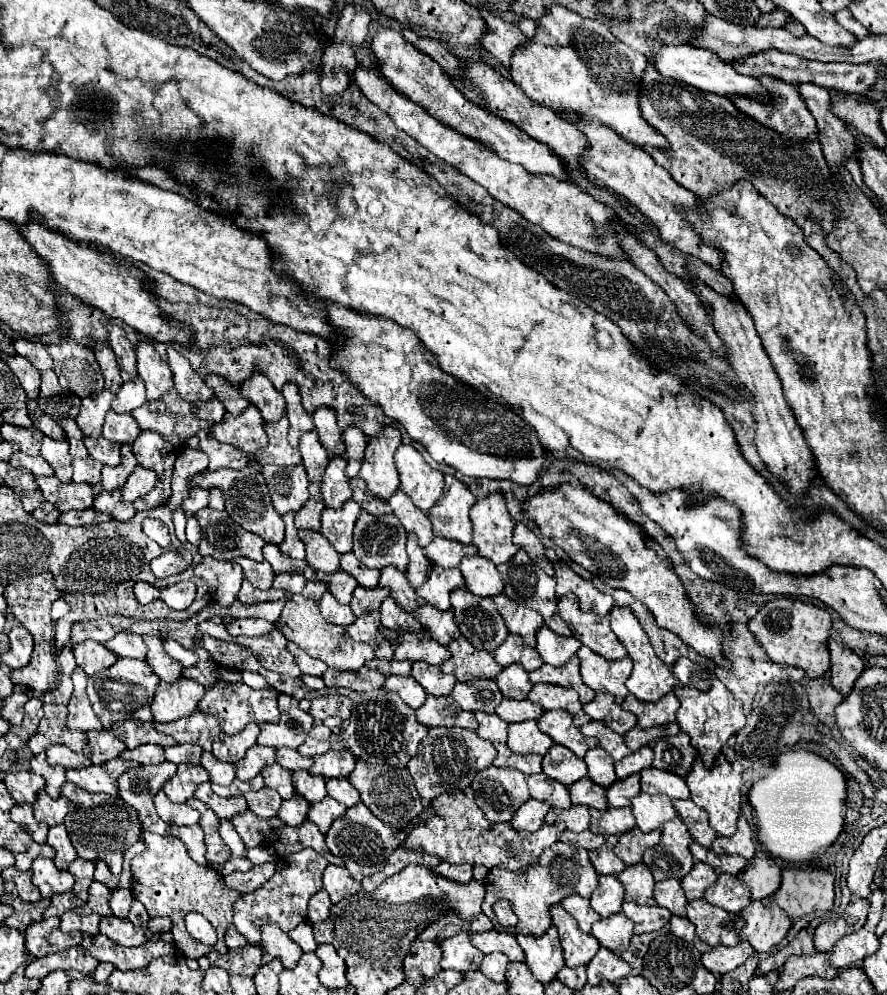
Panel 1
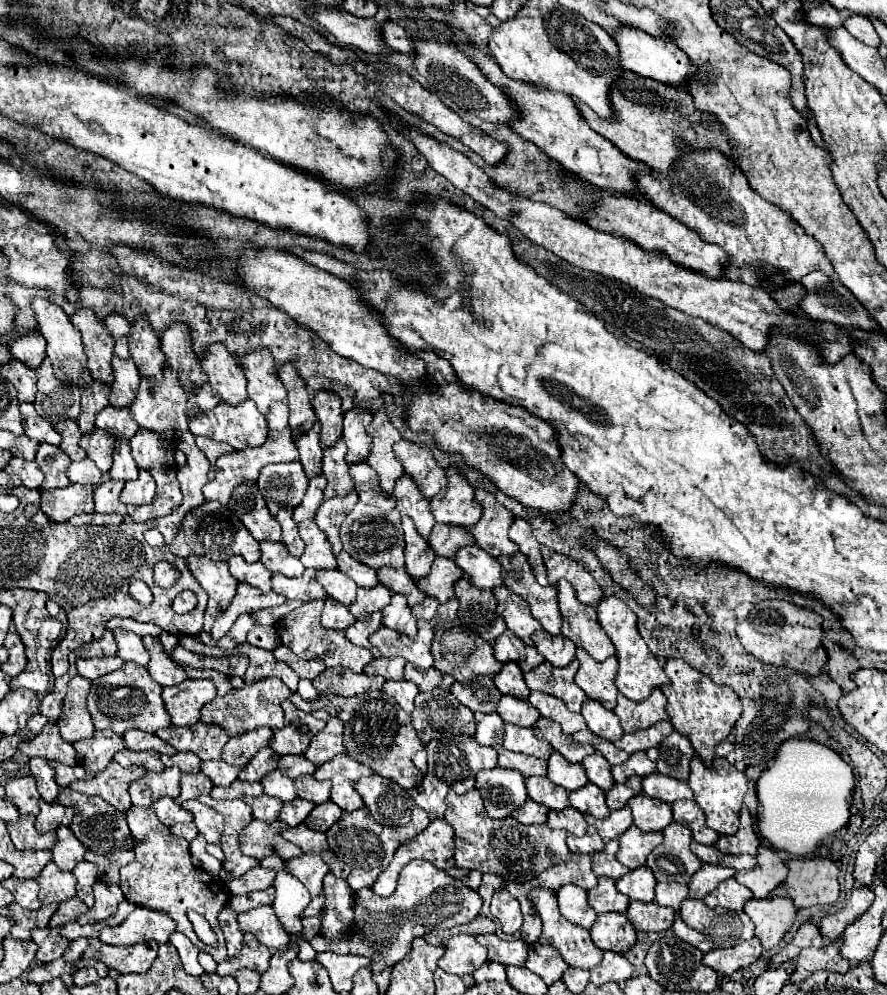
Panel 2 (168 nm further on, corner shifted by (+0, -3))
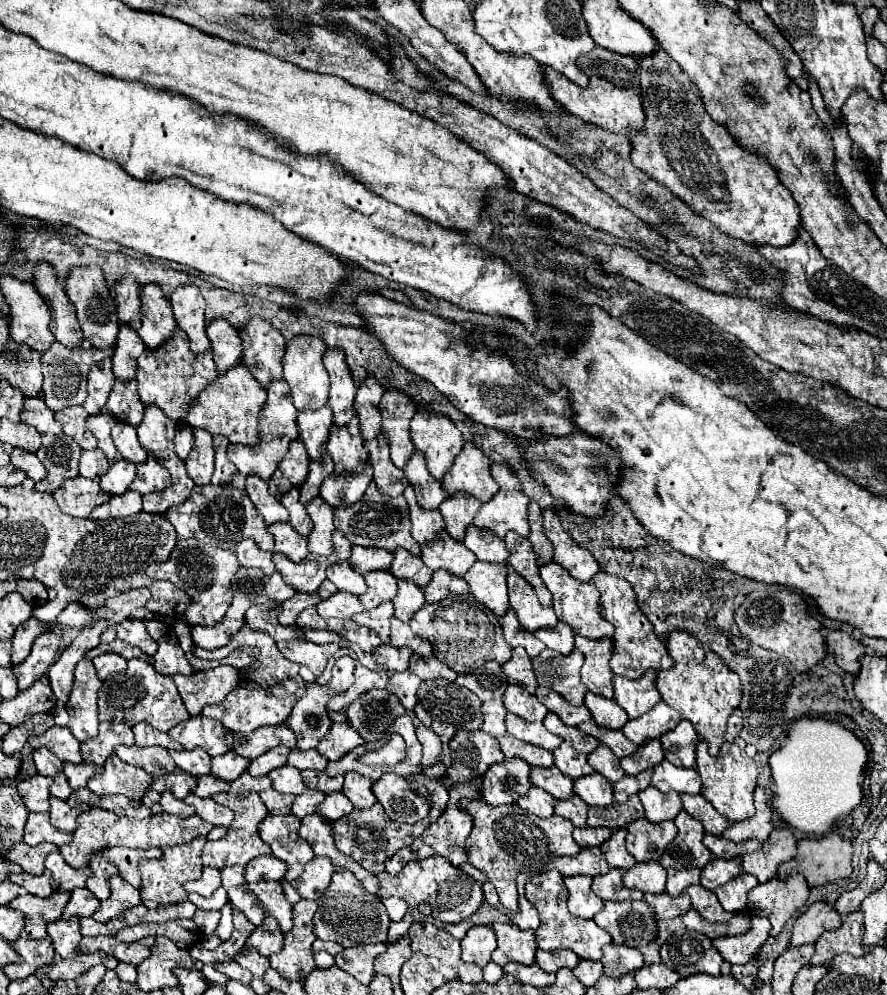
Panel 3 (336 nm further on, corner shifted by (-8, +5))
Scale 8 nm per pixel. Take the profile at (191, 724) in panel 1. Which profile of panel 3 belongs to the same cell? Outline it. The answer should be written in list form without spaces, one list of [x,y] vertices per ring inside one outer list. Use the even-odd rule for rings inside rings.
[[[205,716],[189,718],[167,732],[173,740],[183,744],[183,748],[203,748],[209,756],[225,754],[233,748],[231,732],[219,722]]]

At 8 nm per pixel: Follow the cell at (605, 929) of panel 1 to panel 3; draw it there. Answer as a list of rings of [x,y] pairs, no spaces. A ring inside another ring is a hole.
[[[645,900],[605,902],[593,920],[605,928],[617,944],[643,948],[657,938],[655,916]]]

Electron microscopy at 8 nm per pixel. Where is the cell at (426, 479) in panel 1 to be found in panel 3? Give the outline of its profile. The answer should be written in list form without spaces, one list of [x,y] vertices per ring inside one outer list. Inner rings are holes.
[[[419,410],[411,420],[411,442],[425,454],[427,468],[435,480],[443,480],[463,448],[463,438],[451,418]]]

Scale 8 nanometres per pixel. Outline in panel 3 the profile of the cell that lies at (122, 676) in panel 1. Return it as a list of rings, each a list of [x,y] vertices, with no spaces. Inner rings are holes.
[[[133,658],[129,660],[125,672],[103,680],[103,686],[99,690],[99,718],[101,722],[115,722],[127,726],[149,722],[153,728],[167,732],[175,724],[187,720],[189,714],[177,692],[173,678],[155,672],[155,668],[147,660]]]

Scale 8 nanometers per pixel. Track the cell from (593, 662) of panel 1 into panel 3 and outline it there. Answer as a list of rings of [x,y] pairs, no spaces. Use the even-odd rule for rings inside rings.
[[[575,636],[575,646],[585,656],[585,664],[581,668],[583,684],[599,696],[613,698],[613,672],[609,668],[609,660],[613,656],[613,638],[589,640]]]

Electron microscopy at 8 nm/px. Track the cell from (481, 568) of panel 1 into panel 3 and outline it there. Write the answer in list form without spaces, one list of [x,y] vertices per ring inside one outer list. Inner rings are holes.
[[[469,526],[463,544],[483,562],[491,564],[507,564],[507,548],[503,540],[493,536],[493,532],[481,530],[477,526]]]

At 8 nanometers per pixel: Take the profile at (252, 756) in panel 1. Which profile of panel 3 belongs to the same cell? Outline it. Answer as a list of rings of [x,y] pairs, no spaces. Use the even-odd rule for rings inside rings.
[[[277,746],[277,748],[273,748],[273,750],[261,754],[259,758],[251,760],[247,772],[249,772],[251,776],[265,776],[265,774],[269,774],[269,772],[275,770],[275,768],[285,766],[285,764],[287,764],[287,754],[289,754],[289,748]]]

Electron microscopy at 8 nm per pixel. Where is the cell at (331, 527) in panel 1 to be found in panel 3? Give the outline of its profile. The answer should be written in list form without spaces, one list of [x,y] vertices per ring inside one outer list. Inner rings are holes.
[[[367,466],[363,472],[359,474],[331,474],[323,486],[321,486],[321,498],[331,506],[331,508],[343,508],[349,506],[357,500],[361,500],[361,496],[365,494],[369,482],[373,480],[373,470],[371,466]]]

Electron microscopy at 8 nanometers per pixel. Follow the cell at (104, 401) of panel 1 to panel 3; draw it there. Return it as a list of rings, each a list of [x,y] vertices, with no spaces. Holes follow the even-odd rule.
[[[105,358],[105,360],[93,364],[93,368],[89,372],[89,380],[87,380],[87,400],[85,400],[83,408],[93,416],[101,414],[101,408],[105,406],[105,400],[107,400],[113,384],[115,384],[115,376],[111,372],[111,358]]]

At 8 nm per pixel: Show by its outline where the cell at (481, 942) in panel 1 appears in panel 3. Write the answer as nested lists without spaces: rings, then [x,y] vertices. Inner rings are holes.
[[[493,924],[495,936],[497,936],[497,948],[491,956],[497,964],[505,966],[507,962],[521,962],[521,964],[533,964],[535,962],[535,934],[533,930],[521,930],[515,924]]]

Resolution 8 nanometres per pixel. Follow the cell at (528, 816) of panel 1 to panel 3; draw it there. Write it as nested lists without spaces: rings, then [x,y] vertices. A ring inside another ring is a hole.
[[[531,786],[531,790],[517,800],[517,804],[519,804],[521,808],[525,808],[527,812],[539,816],[539,818],[549,818],[549,816],[553,816],[555,798],[553,798],[549,792]]]

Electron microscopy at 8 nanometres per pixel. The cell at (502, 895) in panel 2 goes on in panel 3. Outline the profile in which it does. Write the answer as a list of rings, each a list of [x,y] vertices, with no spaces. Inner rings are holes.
[[[461,800],[461,808],[473,816],[473,830],[467,838],[467,854],[469,864],[481,870],[489,882],[497,888],[501,904],[511,912],[517,912],[518,893],[515,878],[521,872],[545,870],[553,860],[561,856],[577,856],[579,846],[573,840],[573,824],[561,816],[539,818],[517,804],[511,806],[489,806],[485,800]]]

